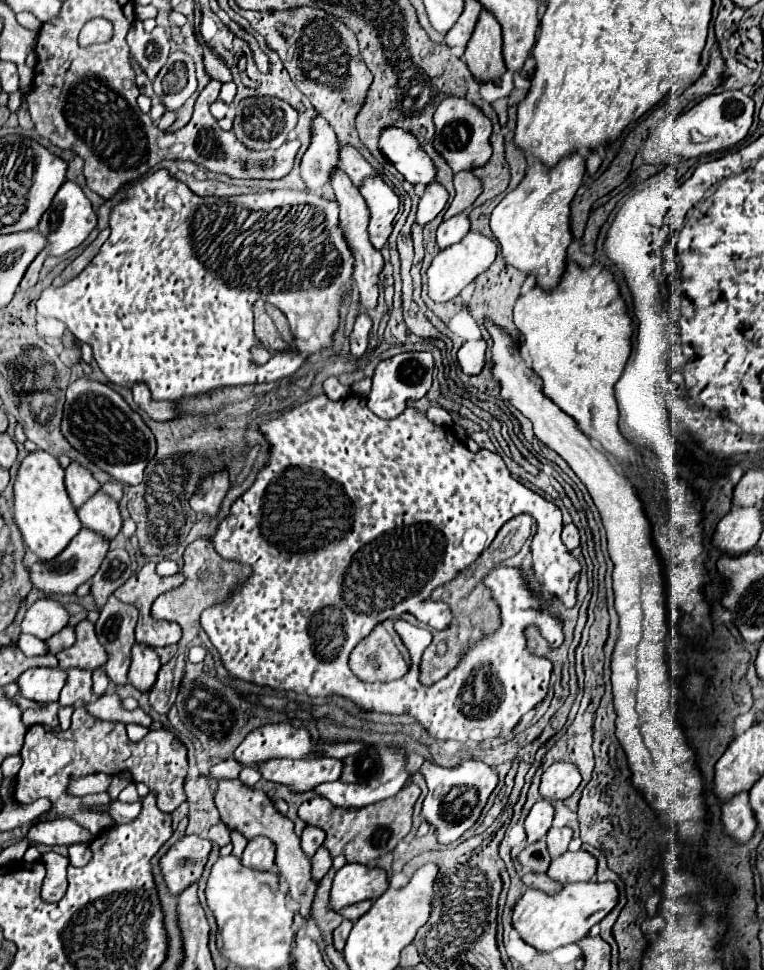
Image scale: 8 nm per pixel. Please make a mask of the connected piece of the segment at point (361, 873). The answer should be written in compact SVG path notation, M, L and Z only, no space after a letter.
M346 863L336 871L330 889L330 909L340 911L362 899L378 899L388 889L388 877L382 869L368 869L360 863Z

